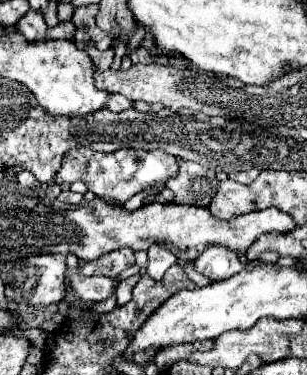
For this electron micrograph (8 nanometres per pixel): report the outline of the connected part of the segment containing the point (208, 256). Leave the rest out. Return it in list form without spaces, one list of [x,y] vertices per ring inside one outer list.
[[[215,245],[215,247],[209,247],[207,251],[203,251],[203,255],[199,255],[199,259],[195,259],[195,271],[213,281],[223,281],[223,279],[229,279],[235,273],[243,271],[245,267],[261,264],[262,262],[255,260],[247,262],[245,266],[243,263],[239,263],[237,255],[231,249],[227,249],[223,245]]]

